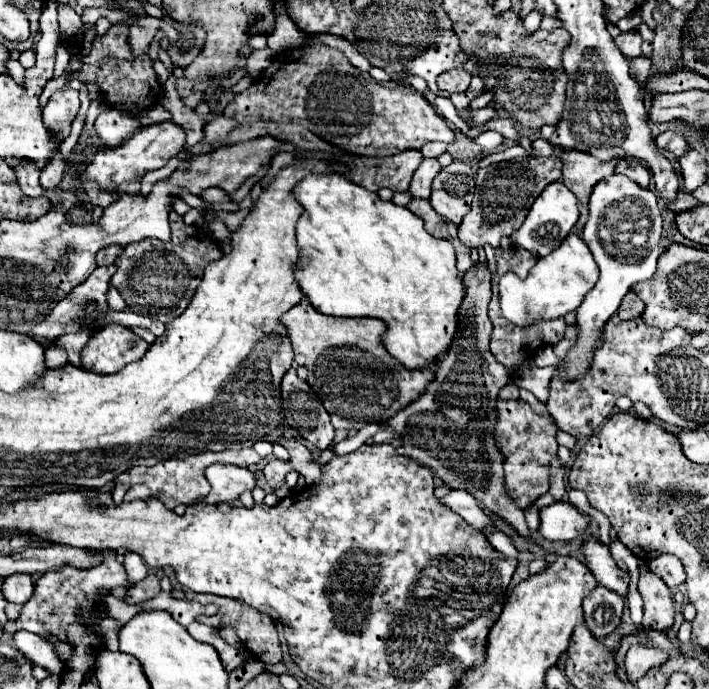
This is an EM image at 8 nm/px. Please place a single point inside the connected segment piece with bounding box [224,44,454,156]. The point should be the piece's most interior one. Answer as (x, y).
(326, 94)

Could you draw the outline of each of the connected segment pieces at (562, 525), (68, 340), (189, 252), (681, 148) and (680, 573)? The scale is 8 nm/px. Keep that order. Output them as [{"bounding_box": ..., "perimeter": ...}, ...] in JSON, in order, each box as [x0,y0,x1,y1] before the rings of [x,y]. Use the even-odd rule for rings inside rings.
[{"bounding_box":[540,502,590,542],"perimeter":[[[556,502],[542,508],[540,520],[540,534],[552,542],[570,542],[590,528],[588,516],[570,502]]]},{"bounding_box":[52,330,90,368],"perimeter":[[[82,330],[82,332],[76,332],[76,334],[66,334],[66,336],[58,338],[58,340],[52,342],[52,344],[60,346],[60,348],[64,348],[64,350],[68,352],[68,362],[70,362],[72,366],[82,368],[80,352],[82,352],[82,348],[86,346],[88,336],[90,336],[90,332],[88,332],[88,330]]]},{"bounding_box":[110,212,222,318],"perimeter":[[[170,212],[170,224],[172,240],[160,242],[146,238],[142,242],[126,246],[124,252],[116,258],[118,270],[110,278],[110,286],[122,294],[128,306],[146,306],[162,318],[176,318],[186,310],[194,296],[194,290],[202,280],[206,264],[222,256],[222,252],[216,250],[216,244],[208,244],[204,238],[198,238],[196,228],[186,226],[176,212]]]},{"bounding_box":[654,130,690,156],"perimeter":[[[674,130],[660,132],[654,140],[656,140],[656,146],[658,146],[660,150],[668,150],[668,152],[672,152],[674,156],[686,156],[686,152],[690,150],[688,140],[684,138],[684,134],[674,132]]]},{"bounding_box":[650,554,686,588],"perimeter":[[[662,554],[662,556],[654,558],[650,562],[650,570],[656,576],[660,576],[668,588],[676,588],[686,580],[682,562],[676,556],[670,556],[670,554]]]}]

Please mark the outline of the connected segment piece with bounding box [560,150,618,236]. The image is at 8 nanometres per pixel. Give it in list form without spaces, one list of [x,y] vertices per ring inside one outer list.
[[[564,150],[562,152],[562,182],[568,190],[574,192],[574,196],[578,198],[578,208],[580,208],[580,218],[574,226],[574,234],[582,234],[582,228],[588,220],[588,200],[592,194],[592,188],[602,180],[614,174],[614,166],[618,164],[618,160],[614,162],[602,162],[590,154],[578,154],[578,150]]]

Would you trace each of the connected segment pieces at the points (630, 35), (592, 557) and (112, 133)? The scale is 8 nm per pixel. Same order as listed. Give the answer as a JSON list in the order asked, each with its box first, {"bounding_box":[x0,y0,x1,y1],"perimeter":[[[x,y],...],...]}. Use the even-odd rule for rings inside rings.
[{"bounding_box":[614,32,642,60],"perimeter":[[[624,32],[624,34],[618,34],[614,38],[614,44],[618,46],[618,50],[624,54],[624,58],[632,60],[632,58],[638,58],[642,52],[640,52],[640,46],[642,46],[642,38],[638,32]]]},{"bounding_box":[584,538,630,598],"perimeter":[[[588,538],[584,546],[584,556],[586,556],[588,568],[592,570],[592,574],[602,586],[610,588],[612,592],[620,594],[623,598],[627,597],[630,574],[616,566],[608,546],[604,546],[594,538]]]},{"bounding_box":[94,108,140,146],"perimeter":[[[110,108],[110,110],[104,110],[104,112],[98,114],[94,126],[96,126],[96,132],[98,132],[102,144],[106,144],[106,146],[116,146],[116,144],[120,144],[132,130],[136,130],[136,128],[140,126],[140,122],[138,122],[138,118],[134,118],[134,116],[130,116],[130,114],[124,114],[124,112],[120,112],[120,110]]]}]

